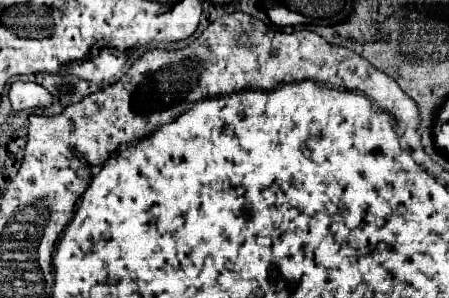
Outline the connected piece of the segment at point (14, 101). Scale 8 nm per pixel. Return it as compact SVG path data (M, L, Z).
M12 82L8 92L10 104L16 112L28 108L48 108L54 102L54 96L40 84L34 82Z

